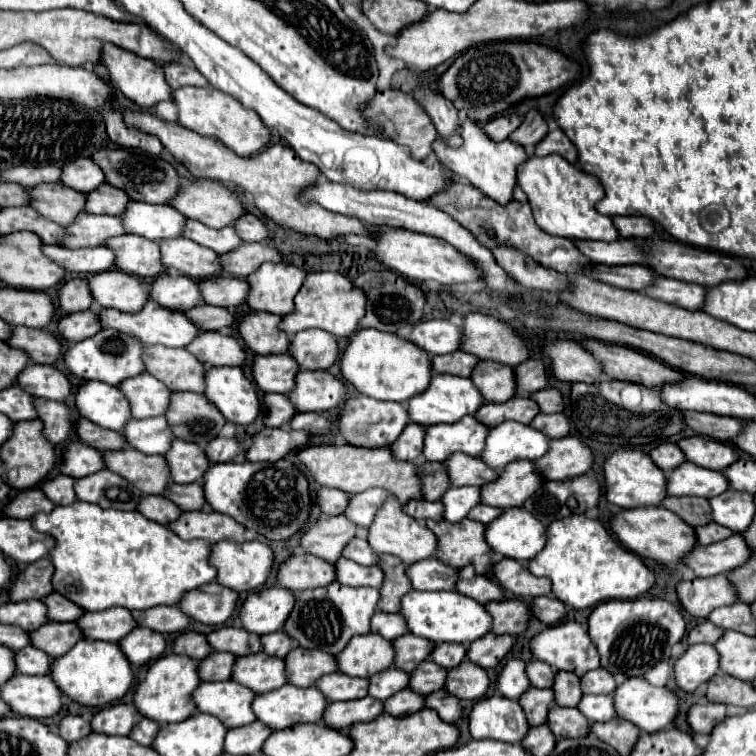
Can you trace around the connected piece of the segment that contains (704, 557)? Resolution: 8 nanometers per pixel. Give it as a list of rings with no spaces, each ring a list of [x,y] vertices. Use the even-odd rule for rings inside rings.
[[[731,535],[729,539],[713,545],[695,545],[689,555],[681,559],[685,567],[689,567],[697,577],[713,577],[719,573],[729,573],[735,567],[743,565],[751,555],[751,549],[743,541],[741,535]]]

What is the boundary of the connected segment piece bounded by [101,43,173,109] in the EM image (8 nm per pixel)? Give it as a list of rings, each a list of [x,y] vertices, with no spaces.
[[[107,43],[103,47],[103,63],[105,67],[109,69],[109,75],[111,75],[111,81],[113,85],[127,97],[131,99],[133,103],[137,103],[139,107],[143,109],[149,109],[153,105],[157,105],[159,101],[165,101],[165,99],[171,99],[171,93],[173,89],[169,87],[169,83],[165,81],[165,75],[163,75],[163,67],[151,59],[145,59],[145,57],[139,57],[139,55],[133,55],[131,51],[125,51],[121,47],[115,47],[111,43]]]

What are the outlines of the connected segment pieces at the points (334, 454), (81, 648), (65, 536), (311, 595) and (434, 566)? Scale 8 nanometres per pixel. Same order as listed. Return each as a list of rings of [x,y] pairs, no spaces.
[[[311,445],[297,451],[297,459],[305,465],[307,473],[323,487],[335,487],[345,493],[361,493],[371,487],[381,487],[405,505],[409,499],[421,499],[421,481],[417,477],[417,467],[409,461],[395,461],[387,447],[363,449],[353,445]]]
[[[81,639],[81,643],[75,643],[65,655],[61,655],[61,659],[55,659],[51,663],[49,677],[61,689],[61,693],[89,707],[109,705],[115,699],[121,699],[133,685],[133,671],[129,667],[127,657],[121,653],[119,645],[89,639]]]
[[[75,501],[73,505],[57,505],[51,513],[41,513],[31,519],[33,527],[55,539],[55,547],[49,553],[55,573],[51,585],[57,593],[73,601],[85,611],[101,611],[109,607],[149,609],[157,605],[177,605],[185,591],[197,589],[211,583],[217,575],[215,567],[209,565],[209,545],[201,539],[183,541],[165,525],[141,517],[137,511],[117,511],[101,509],[99,505]]]
[[[337,581],[313,591],[301,591],[297,593],[293,611],[289,613],[283,631],[303,649],[321,649],[329,651],[331,655],[337,655],[345,649],[351,637],[369,633],[369,621],[371,615],[377,611],[377,601],[379,589],[373,587],[355,589],[345,587]]]
[[[437,557],[417,561],[407,567],[409,583],[417,591],[451,591],[455,589],[457,569],[441,563]]]

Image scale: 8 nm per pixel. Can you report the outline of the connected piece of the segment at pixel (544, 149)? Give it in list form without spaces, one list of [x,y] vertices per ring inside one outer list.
[[[555,129],[555,131],[547,133],[545,139],[541,143],[537,143],[537,147],[535,147],[535,155],[549,155],[549,153],[561,155],[573,165],[577,163],[577,149],[561,129]]]

